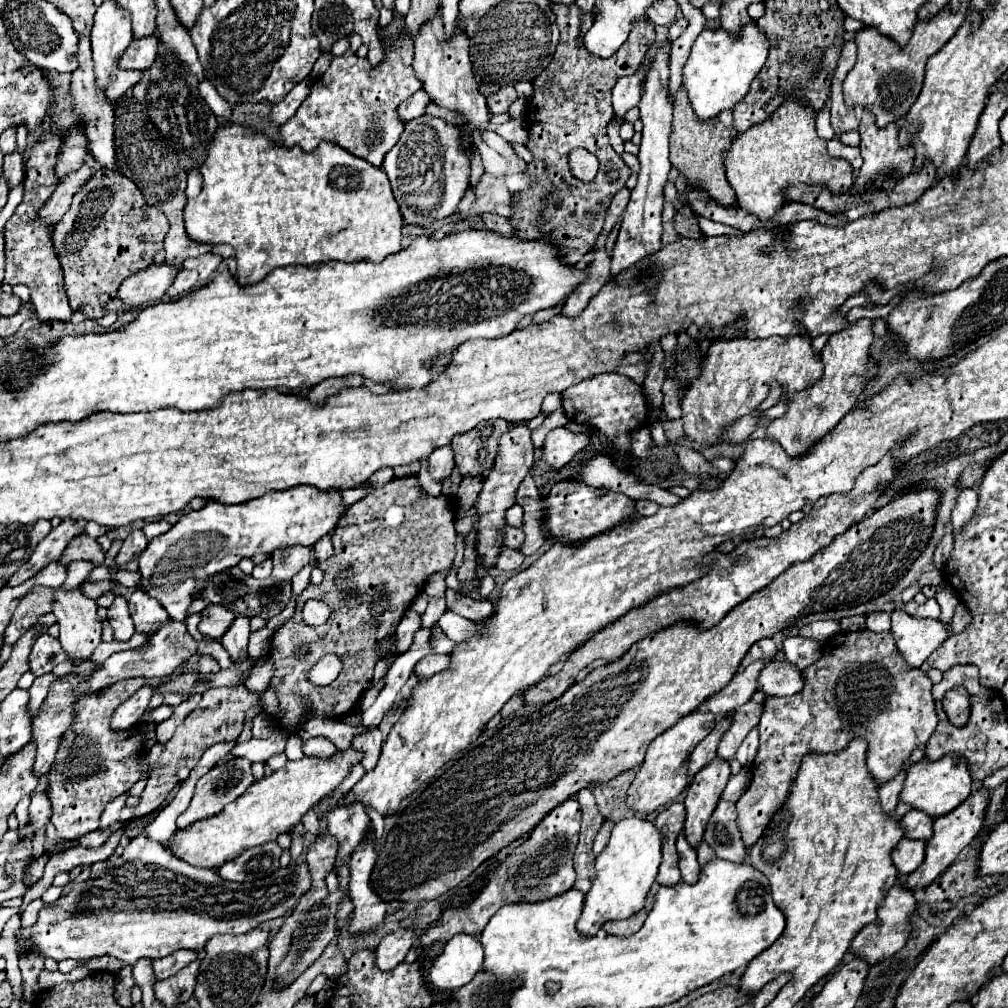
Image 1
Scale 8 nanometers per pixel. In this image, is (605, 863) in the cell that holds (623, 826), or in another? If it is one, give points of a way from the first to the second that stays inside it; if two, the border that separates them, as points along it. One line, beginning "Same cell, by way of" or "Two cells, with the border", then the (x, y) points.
Same cell, by way of (615, 862)

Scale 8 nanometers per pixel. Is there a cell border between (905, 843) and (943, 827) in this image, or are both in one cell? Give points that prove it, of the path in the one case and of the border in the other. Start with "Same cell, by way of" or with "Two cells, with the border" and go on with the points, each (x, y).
Two cells, with the border (903, 877), (905, 875), (908, 875), (910, 872), (916, 870), (916, 868), (919, 868), (920, 864), (922, 864), (922, 862), (924, 861), (926, 841)

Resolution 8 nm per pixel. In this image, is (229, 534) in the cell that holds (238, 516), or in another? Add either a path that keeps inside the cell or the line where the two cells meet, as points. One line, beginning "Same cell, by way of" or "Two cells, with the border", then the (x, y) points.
Same cell, by way of (237, 526)

